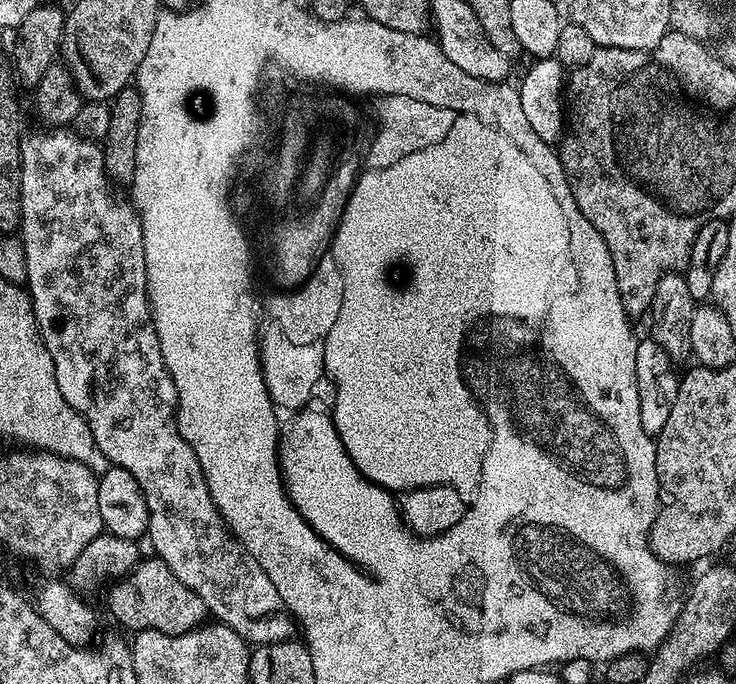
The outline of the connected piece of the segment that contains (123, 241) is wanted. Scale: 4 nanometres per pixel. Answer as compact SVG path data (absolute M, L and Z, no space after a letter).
M67 127L44 130L41 136L25 135L20 141L20 173L22 174L22 186L20 187L22 214L18 235L26 250L26 274L28 275L26 291L32 298L34 318L42 342L46 350L50 350L50 358L54 362L54 378L58 378L58 390L62 390L62 398L66 398L66 402L70 402L70 406L74 406L74 410L89 424L94 442L98 450L108 459L109 465L122 470L130 470L130 474L134 474L134 482L142 486L142 494L146 498L148 507L147 539L152 539L152 548L156 551L153 553L162 562L166 562L166 566L170 566L174 578L178 578L182 586L190 586L190 590L194 590L194 594L198 594L198 598L206 602L209 613L219 623L230 626L230 630L234 630L242 639L247 640L249 645L273 644L293 639L294 621L288 609L285 608L282 598L278 598L278 590L274 590L270 578L266 578L266 571L258 566L258 562L247 553L232 535L228 525L224 523L222 514L214 506L213 491L208 487L202 466L192 447L182 438L180 428L176 424L176 387L166 370L162 350L158 346L158 334L152 325L152 307L148 305L148 283L146 282L140 213L127 199L124 199L125 201L115 200L112 197L114 188L104 169L103 147L97 141L88 140Z

